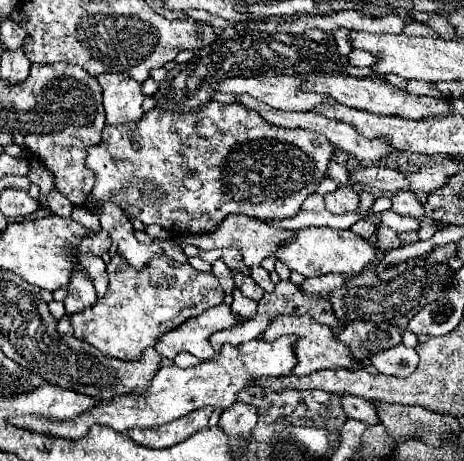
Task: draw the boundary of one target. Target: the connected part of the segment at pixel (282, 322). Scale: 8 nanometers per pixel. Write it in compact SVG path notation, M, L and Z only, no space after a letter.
M280 315L262 332L265 341L274 341L283 335L296 335L298 341L294 343L294 353L296 353L296 367L292 371L292 375L310 375L314 371L320 369L336 369L336 367L344 367L344 369L358 369L360 365L354 365L354 361L350 361L350 349L346 349L346 345L338 345L338 341L334 341L334 333L330 327L310 319L308 315Z

